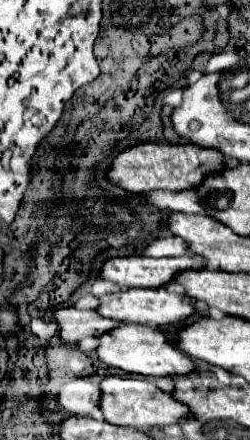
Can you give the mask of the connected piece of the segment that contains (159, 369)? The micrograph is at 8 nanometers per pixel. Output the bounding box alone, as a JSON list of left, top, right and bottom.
[97,324,197,376]

